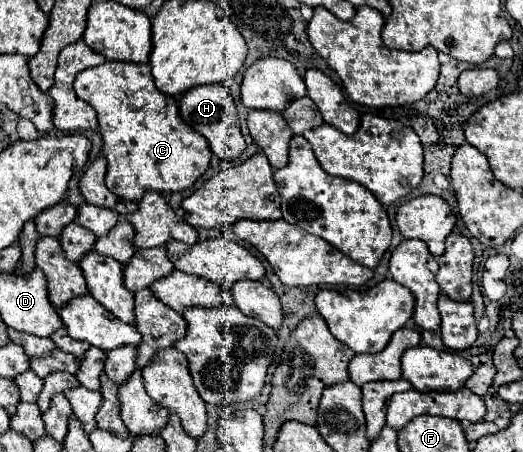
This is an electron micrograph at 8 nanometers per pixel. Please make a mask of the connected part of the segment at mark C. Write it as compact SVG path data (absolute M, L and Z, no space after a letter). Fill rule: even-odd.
M105 62L79 72L73 86L77 96L97 112L107 158L105 184L115 196L137 202L145 190L187 190L209 168L213 154L207 140L181 120L175 98L155 88L149 64Z

